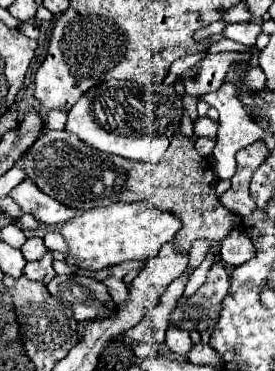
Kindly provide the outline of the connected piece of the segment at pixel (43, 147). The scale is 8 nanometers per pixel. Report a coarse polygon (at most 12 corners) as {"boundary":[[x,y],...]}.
{"boundary":[[45,131],[21,167],[77,211],[147,199],[173,239],[223,243],[235,215],[181,133],[157,165]]}

